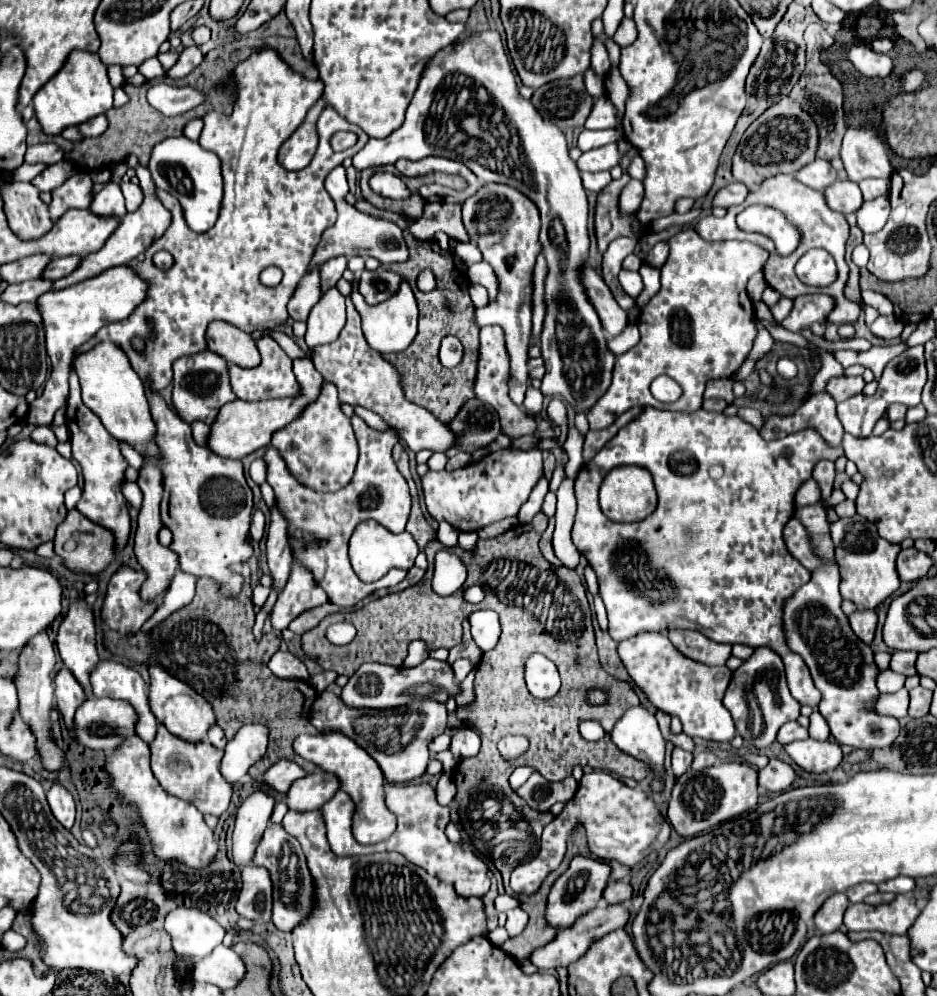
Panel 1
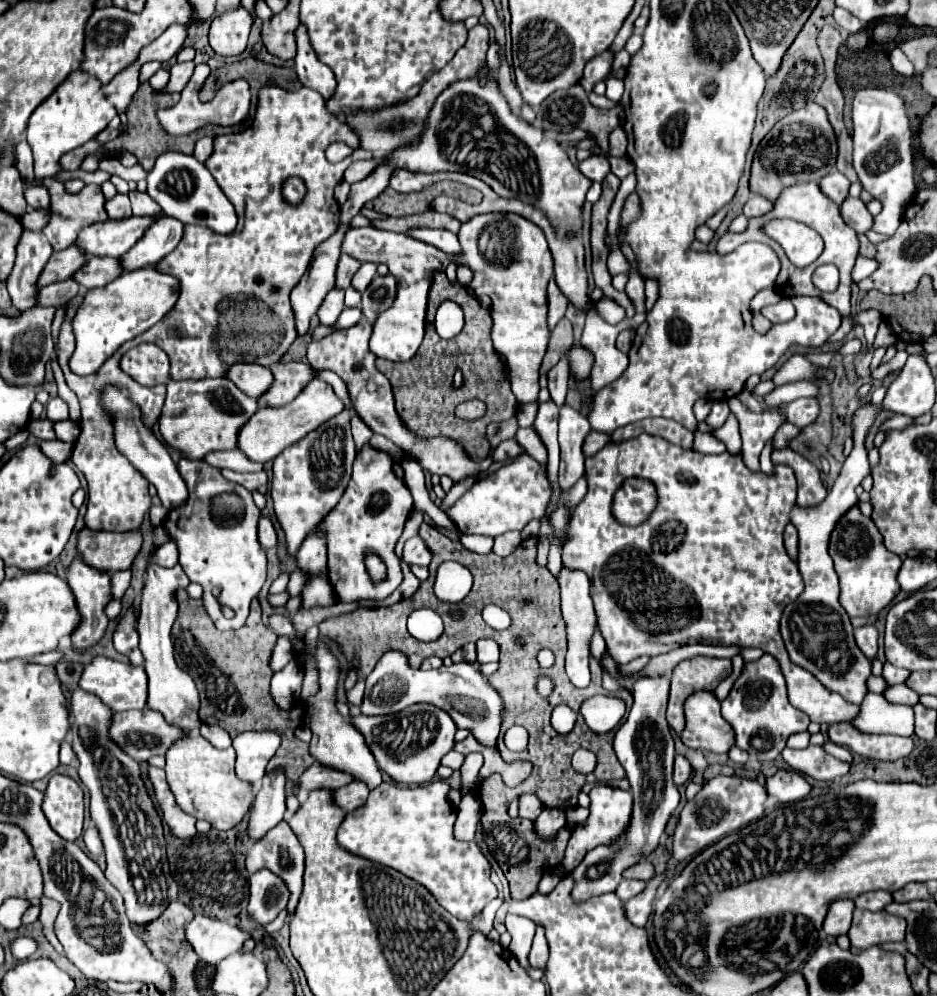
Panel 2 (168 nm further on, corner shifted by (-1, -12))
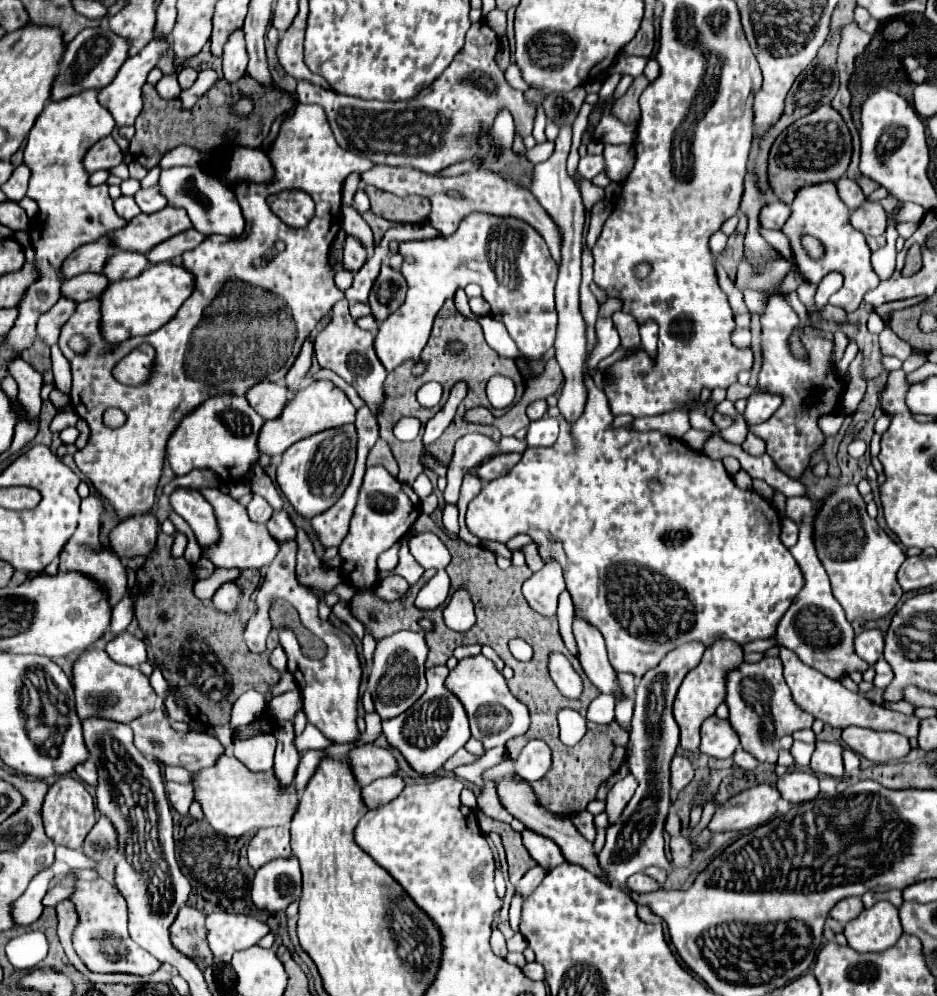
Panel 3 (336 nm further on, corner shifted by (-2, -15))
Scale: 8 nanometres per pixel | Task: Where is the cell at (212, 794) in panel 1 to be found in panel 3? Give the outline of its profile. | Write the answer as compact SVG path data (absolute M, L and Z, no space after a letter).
M222 754L214 766L202 768L200 772L192 774L192 786L194 786L194 800L202 806L204 818L216 832L224 836L242 836L246 832L260 828L286 826L298 804L296 792L280 790L272 772L252 774L232 754Z

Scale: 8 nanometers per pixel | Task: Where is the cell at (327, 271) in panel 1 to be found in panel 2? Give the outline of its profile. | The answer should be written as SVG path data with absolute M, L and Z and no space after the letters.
M341 255L339 265L337 265L337 287L341 287L341 289L349 287L353 275L355 275L357 269L359 269L359 265L361 265L361 263L355 261L353 257L345 257L345 255Z

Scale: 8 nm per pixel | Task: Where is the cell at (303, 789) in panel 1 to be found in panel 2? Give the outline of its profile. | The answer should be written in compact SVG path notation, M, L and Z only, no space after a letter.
M353 781L351 785L335 789L335 803L345 811L355 811L367 801L369 793L371 791L367 789L367 785L363 785L363 781Z

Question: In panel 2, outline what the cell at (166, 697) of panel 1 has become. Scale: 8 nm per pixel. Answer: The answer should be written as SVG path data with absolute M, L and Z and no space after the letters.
M155 563L147 565L145 587L141 593L141 615L139 615L139 649L145 657L145 671L149 677L149 699L147 705L159 713L163 713L165 721L177 725L185 731L197 731L201 727L199 721L199 693L195 689L193 679L181 671L173 657L173 641L171 641L171 625L177 617L177 601L175 591L185 589L189 585L189 577L183 573L181 565L175 567L159 567Z

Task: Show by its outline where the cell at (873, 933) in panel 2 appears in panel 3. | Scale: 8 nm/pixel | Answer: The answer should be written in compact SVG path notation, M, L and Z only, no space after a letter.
M876 902L844 926L844 936L856 952L882 952L902 936L902 924L892 904Z

